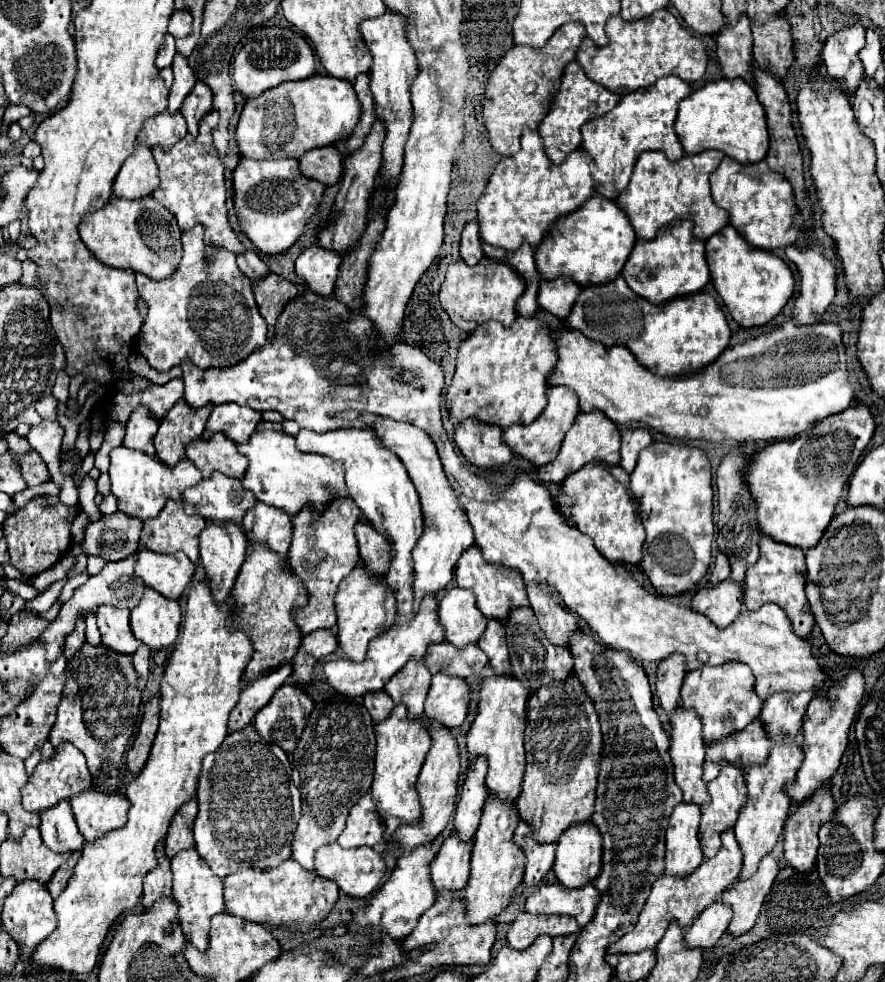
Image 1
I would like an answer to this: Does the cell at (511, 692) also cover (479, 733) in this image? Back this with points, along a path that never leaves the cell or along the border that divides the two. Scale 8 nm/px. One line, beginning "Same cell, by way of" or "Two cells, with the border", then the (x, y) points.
Same cell, by way of (484, 720)

